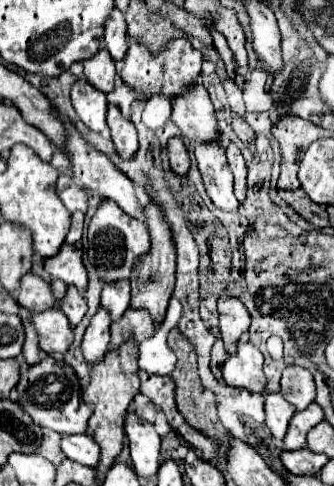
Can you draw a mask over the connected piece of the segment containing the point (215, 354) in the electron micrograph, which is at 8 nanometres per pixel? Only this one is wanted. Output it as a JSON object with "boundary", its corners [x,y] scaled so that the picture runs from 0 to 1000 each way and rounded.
{"boundary":[[[647,691],[647,704],[635,712],[635,765],[641,765],[647,782],[665,782],[665,749],[677,745],[677,737],[683,737],[683,728],[665,712],[665,700],[659,700],[659,691]]]}

